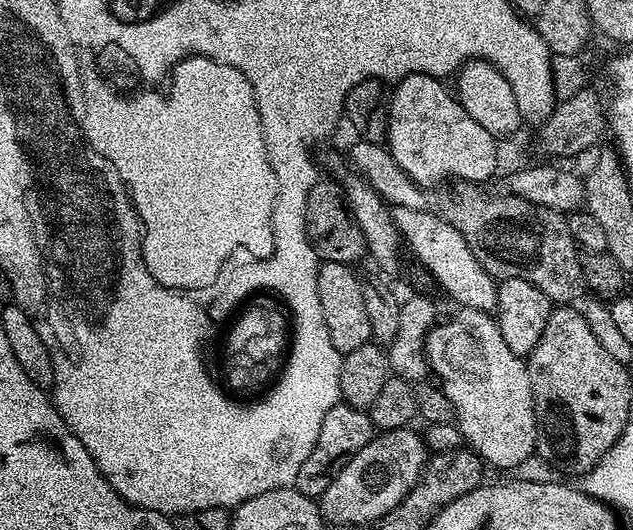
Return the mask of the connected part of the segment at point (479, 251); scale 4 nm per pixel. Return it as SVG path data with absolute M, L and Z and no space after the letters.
M461 183L456 188L457 229L467 239L475 259L494 279L526 279L555 305L571 305L584 296L587 286L582 256L568 230L566 214L512 195L506 196L505 205L501 205L499 198L488 197L477 183Z

